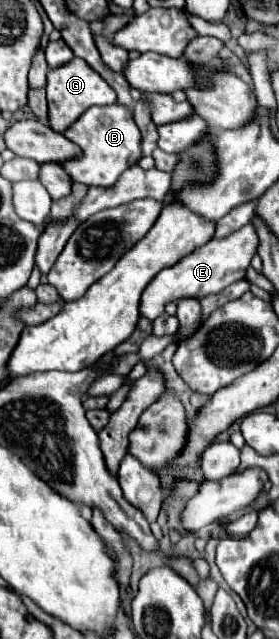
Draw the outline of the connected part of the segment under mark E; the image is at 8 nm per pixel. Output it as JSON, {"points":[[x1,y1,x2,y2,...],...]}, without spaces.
{"points":[[252,223,240,227,238,231,230,233,228,237,210,239,206,245,202,245,196,251,182,257,176,265,162,269,154,277,154,281,150,281,150,285,146,287,146,291,142,295,142,305,140,305,142,317,154,321,156,317,160,317,164,313,164,307,168,301,178,301,184,297,202,299,202,295,218,293,218,291,222,291,222,287,228,287,236,281,246,279,246,269,250,267,250,261,256,255,256,249,258,249,258,233]]}

